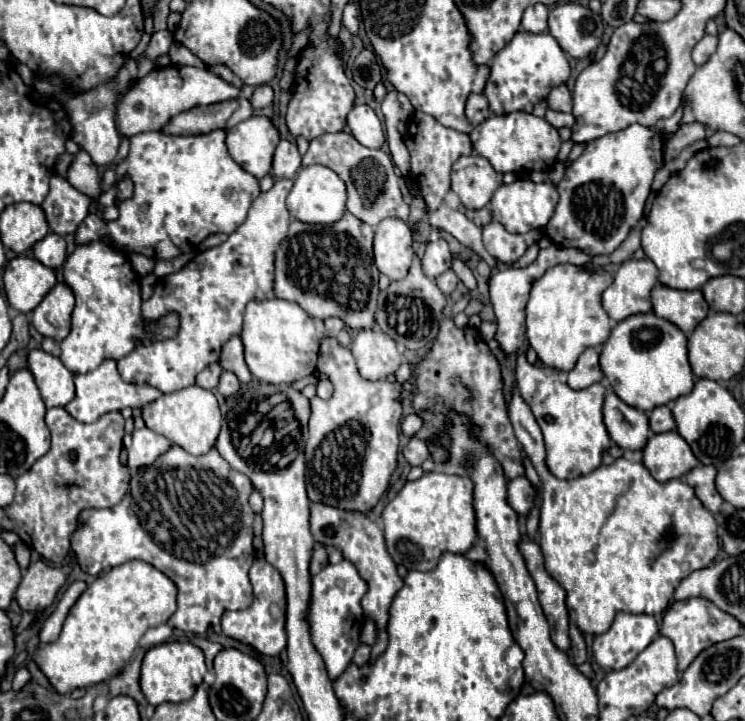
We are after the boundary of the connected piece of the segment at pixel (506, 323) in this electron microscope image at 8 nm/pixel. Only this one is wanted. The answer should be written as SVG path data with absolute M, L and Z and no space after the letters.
M551 243L549 247L541 249L537 259L525 267L525 269L515 269L515 267L507 267L507 269L497 269L493 271L491 279L489 279L489 293L491 293L491 305L495 309L497 315L497 341L501 345L501 349L505 353L515 353L519 349L519 345L525 339L525 305L529 301L529 291L531 285L549 269L561 263L571 263L571 265L585 265L589 261L589 255L585 255L583 251L575 251L575 249L567 249L567 247L557 247L555 243Z

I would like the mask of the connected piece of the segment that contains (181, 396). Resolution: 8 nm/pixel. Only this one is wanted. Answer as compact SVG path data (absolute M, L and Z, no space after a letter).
M197 385L161 395L155 403L143 407L143 419L151 431L167 437L171 443L183 447L191 455L203 455L213 449L221 429L221 413L215 395Z

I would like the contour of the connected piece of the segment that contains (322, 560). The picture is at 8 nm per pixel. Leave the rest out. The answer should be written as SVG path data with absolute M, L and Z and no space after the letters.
M315 545L315 551L313 551L313 557L311 557L311 565L309 565L311 575L317 575L325 565L327 565L327 551L325 551L323 545Z

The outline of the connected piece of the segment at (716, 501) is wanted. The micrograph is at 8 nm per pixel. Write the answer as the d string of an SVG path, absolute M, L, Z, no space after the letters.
M697 465L685 475L685 481L695 489L695 495L711 513L719 513L723 505L723 497L715 489L715 475L717 469L713 465Z

